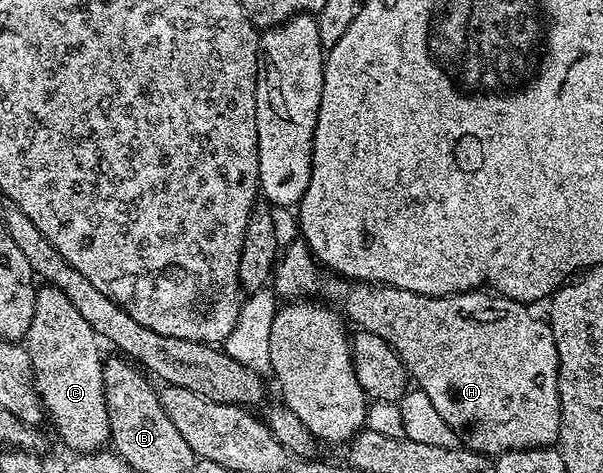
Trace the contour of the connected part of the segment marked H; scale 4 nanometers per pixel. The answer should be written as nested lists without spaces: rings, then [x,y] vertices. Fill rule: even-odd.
[[[296,238],[283,248],[275,261],[272,271],[271,287],[278,297],[286,301],[293,302],[298,298],[316,298],[329,306],[336,306],[350,321],[357,323],[356,327],[363,332],[379,334],[383,342],[390,344],[401,356],[401,361],[405,364],[406,373],[410,377],[417,379],[416,387],[426,392],[427,397],[431,398],[431,403],[439,412],[443,421],[453,428],[460,435],[468,447],[474,452],[482,454],[500,454],[502,452],[512,452],[514,448],[547,448],[558,443],[561,434],[561,403],[559,402],[559,386],[557,385],[557,351],[555,350],[555,338],[548,323],[536,320],[529,313],[530,309],[517,300],[512,300],[502,296],[493,290],[474,290],[472,292],[456,292],[450,296],[424,296],[415,294],[411,290],[393,288],[390,284],[378,284],[376,282],[354,282],[324,266],[317,257],[313,255],[308,244],[304,239]]]

